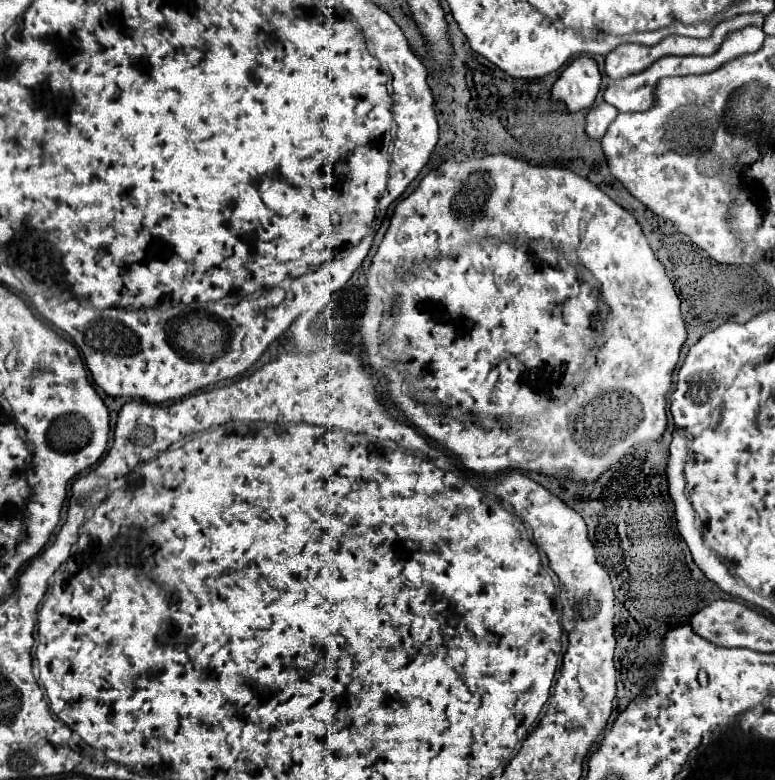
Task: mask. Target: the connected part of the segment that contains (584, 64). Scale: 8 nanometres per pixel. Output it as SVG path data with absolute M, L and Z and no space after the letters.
M592 57L574 59L552 87L552 101L566 105L566 111L578 113L590 109L600 91L602 75Z

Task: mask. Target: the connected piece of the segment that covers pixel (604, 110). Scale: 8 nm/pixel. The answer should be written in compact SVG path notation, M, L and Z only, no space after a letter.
M602 103L598 107L592 107L586 115L586 133L592 139L600 139L606 129L610 127L610 123L616 119L616 109L612 109L612 105Z

